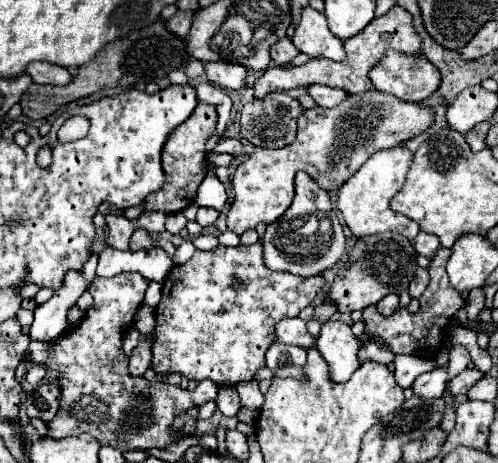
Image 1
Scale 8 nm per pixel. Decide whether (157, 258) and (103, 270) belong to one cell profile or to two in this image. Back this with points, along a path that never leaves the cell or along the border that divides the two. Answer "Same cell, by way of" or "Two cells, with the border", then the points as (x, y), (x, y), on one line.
Same cell, by way of (114, 266)

